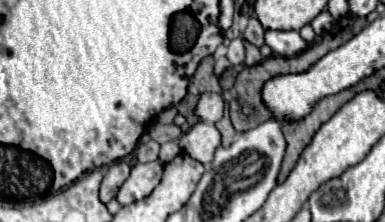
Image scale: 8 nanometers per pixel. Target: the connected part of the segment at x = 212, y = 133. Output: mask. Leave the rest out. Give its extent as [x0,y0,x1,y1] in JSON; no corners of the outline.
[178,122,220,166]

